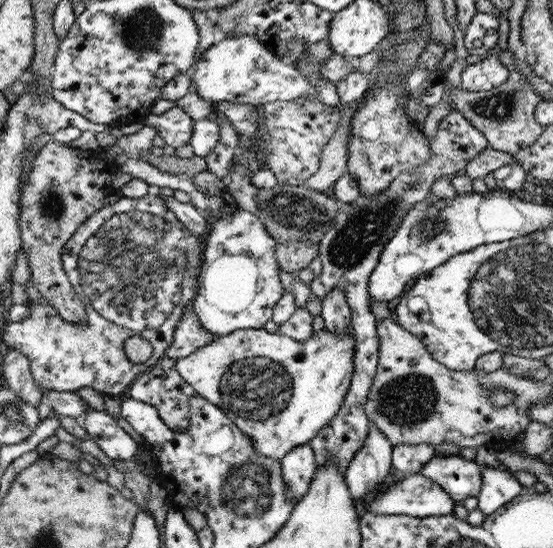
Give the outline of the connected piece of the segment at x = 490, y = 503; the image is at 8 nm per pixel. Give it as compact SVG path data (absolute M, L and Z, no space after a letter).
M481 466L482 488L477 494L478 509L485 515L494 514L526 489L516 480L514 474L507 470Z

